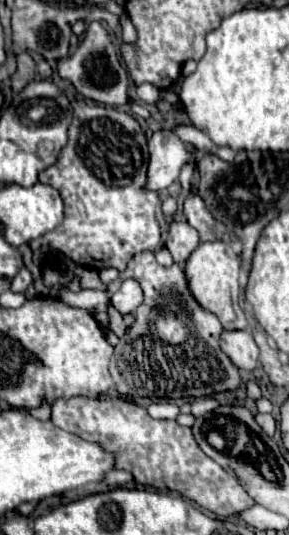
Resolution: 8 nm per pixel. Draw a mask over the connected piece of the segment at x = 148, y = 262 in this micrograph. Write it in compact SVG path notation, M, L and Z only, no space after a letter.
M151 251L135 255L123 275L133 277L141 283L145 293L145 301L135 311L135 323L127 329L121 341L115 345L115 353L109 361L109 373L115 381L115 387L121 395L129 397L203 397L219 391L235 389L241 385L239 371L227 359L227 355L219 347L219 333L223 331L217 315L203 311L195 297L187 287L187 277L181 263L173 263L171 267L163 267L157 263Z

